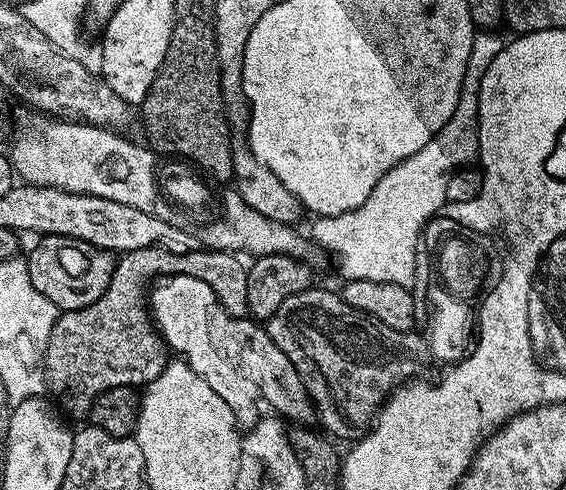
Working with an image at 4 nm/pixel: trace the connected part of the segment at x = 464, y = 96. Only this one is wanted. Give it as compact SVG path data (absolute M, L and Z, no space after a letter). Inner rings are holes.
M483 27L476 32L473 39L473 51L469 51L469 63L465 71L457 111L453 111L453 115L449 115L449 123L445 123L445 127L441 127L437 131L437 135L433 135L433 139L429 139L429 143L425 143L425 147L421 147L421 151L409 155L409 159L390 169L359 209L353 210L352 213L343 213L340 217L323 217L314 222L316 225L312 227L311 233L315 236L316 243L325 252L335 256L335 261L339 264L339 273L343 279L347 281L369 279L373 283L393 283L402 289L411 289L414 286L415 255L421 245L423 227L442 210L444 205L448 204L445 183L449 183L451 174L460 167L470 166L479 155L481 79L485 75L489 63L493 63L493 59L497 59L497 55L501 55L505 44L504 38L499 38L495 32L496 30L491 27Z

